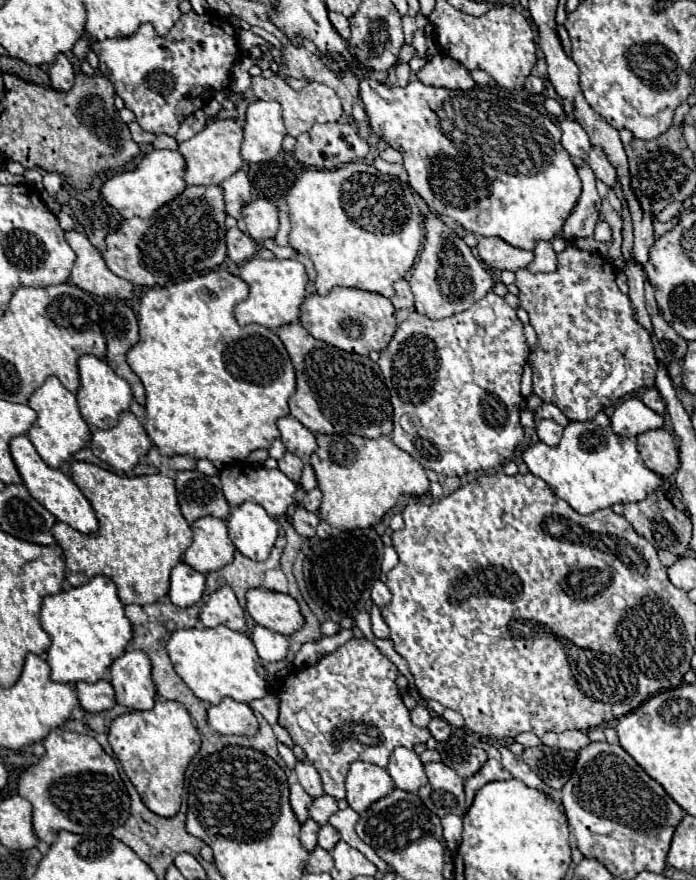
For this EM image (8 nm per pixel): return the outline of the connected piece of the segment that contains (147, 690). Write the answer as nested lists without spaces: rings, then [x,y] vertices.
[[[129,649],[109,667],[115,701],[131,711],[151,709],[155,703],[155,685],[151,679],[151,663],[143,651]]]

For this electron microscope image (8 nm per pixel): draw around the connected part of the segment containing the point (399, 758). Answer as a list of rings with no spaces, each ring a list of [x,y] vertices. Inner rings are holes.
[[[397,747],[387,765],[387,773],[393,779],[395,787],[403,791],[417,791],[427,783],[427,775],[423,771],[423,763],[413,749]]]

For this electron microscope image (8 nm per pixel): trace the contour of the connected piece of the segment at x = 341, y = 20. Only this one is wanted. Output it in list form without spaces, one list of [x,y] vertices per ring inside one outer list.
[[[331,11],[331,13],[329,13],[329,19],[331,19],[333,27],[337,29],[337,33],[339,33],[343,39],[349,39],[349,35],[351,35],[351,29],[349,29],[349,21],[347,21],[347,17],[343,17],[341,13],[335,13],[335,11]]]

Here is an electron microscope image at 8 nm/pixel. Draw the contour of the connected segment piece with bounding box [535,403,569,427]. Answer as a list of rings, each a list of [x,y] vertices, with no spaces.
[[[543,403],[537,411],[535,411],[535,421],[539,423],[539,421],[543,421],[543,419],[551,419],[551,421],[557,421],[559,425],[567,425],[569,423],[569,419],[553,405],[553,403]]]

